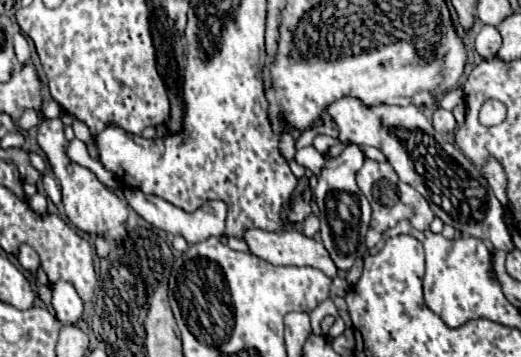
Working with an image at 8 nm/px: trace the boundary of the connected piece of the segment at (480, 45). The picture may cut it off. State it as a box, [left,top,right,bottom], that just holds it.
[476,26,502,60]

